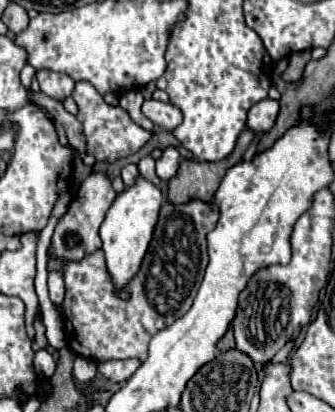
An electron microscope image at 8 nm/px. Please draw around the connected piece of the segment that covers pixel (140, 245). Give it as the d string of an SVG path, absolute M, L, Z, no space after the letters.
M138 175L130 187L126 187L122 193L116 195L114 203L110 205L110 209L106 213L106 219L100 227L100 237L104 243L102 249L106 253L106 265L108 265L108 271L112 275L112 281L114 281L120 297L128 297L126 285L136 275L136 271L144 259L144 253L150 245L162 203L164 203L162 191L152 181Z

